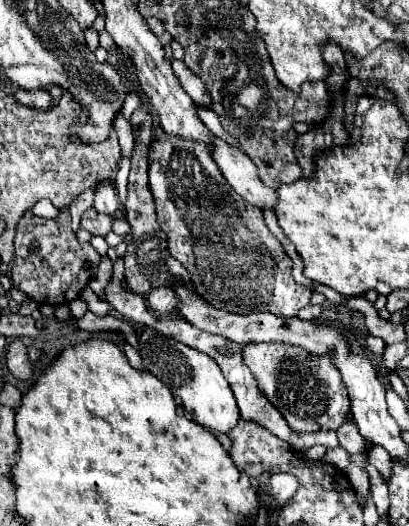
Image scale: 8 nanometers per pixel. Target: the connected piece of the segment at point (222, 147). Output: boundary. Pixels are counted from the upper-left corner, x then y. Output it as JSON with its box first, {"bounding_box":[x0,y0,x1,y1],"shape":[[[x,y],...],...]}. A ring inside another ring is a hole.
{"bounding_box":[213,135,275,209],"shape":[[[213,135],[213,159],[227,183],[251,205],[263,209],[275,205],[275,189],[265,187],[257,175],[255,163],[237,147]]]}

